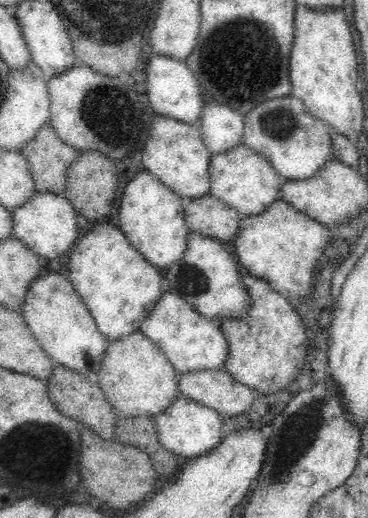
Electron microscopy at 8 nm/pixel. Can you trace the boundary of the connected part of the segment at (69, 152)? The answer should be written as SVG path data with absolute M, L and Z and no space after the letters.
M50 122L23 146L21 153L28 161L38 193L64 194L67 168L78 152L60 140Z

